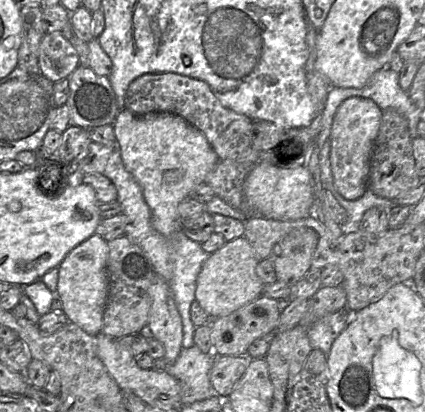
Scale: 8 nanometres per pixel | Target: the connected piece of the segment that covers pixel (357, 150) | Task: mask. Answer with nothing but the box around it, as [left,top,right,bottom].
[330,97,381,200]

